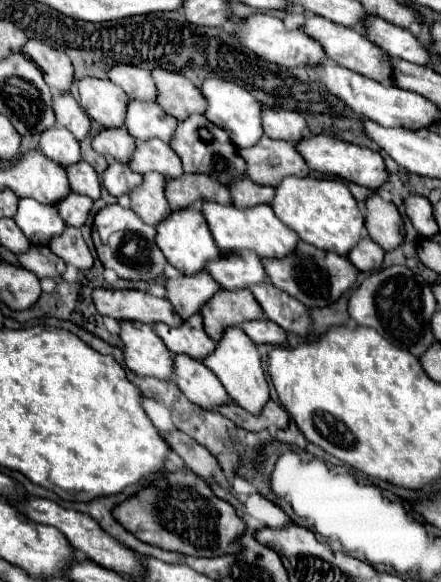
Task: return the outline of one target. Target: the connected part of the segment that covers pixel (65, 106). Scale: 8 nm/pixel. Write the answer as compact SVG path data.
M71 93L55 95L53 97L53 109L55 109L57 123L63 125L65 129L69 129L79 141L89 137L89 133L91 133L91 119L79 107L79 103L73 99Z

